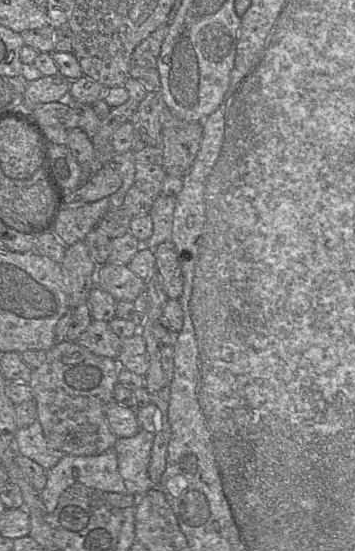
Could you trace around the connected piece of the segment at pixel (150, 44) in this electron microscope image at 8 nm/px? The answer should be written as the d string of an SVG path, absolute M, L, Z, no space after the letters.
M169 24L161 25L141 41L131 55L129 77L136 79L147 93L161 91L157 59L168 29Z

